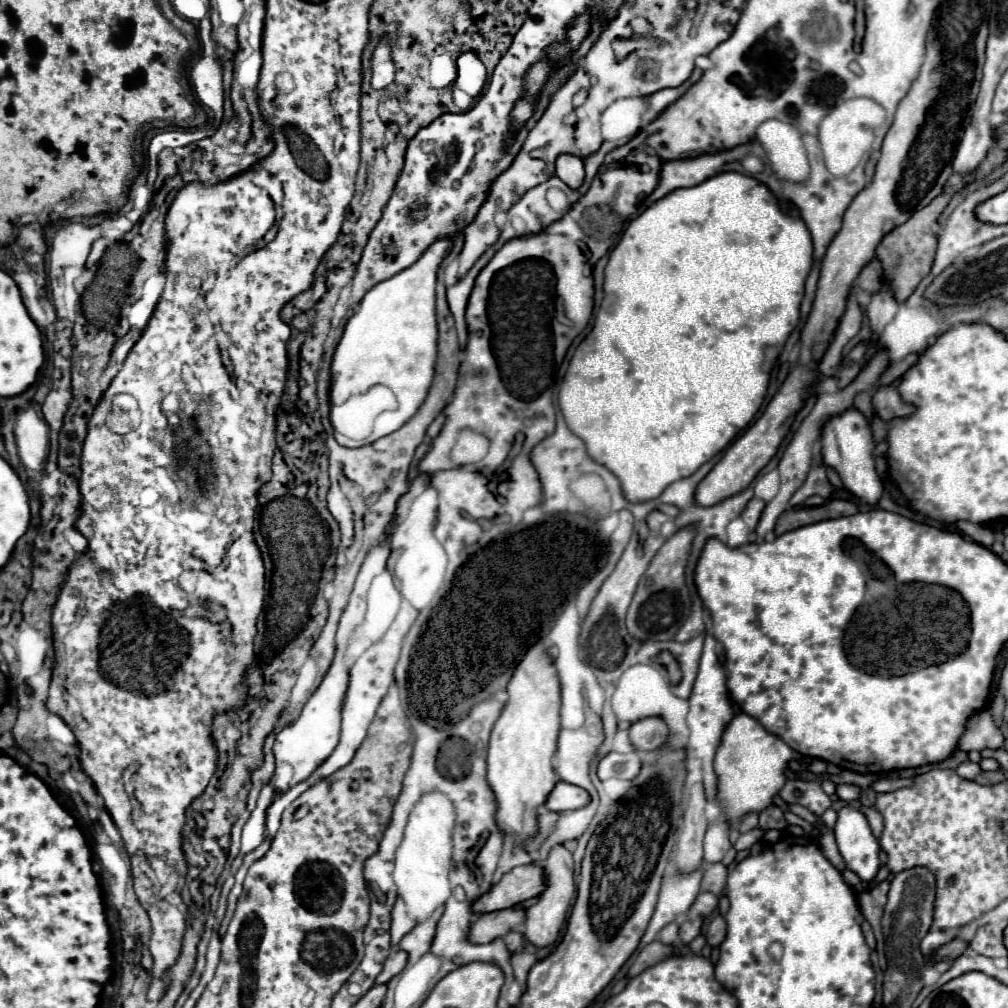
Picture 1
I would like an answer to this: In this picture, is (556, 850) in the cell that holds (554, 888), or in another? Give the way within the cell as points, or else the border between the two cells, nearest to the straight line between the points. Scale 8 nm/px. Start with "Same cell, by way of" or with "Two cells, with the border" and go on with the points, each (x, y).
Same cell, by way of (558, 871)

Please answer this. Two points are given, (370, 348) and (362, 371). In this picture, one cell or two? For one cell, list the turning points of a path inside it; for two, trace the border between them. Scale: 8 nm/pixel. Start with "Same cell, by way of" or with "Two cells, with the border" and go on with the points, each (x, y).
Same cell, by way of (368, 360)

